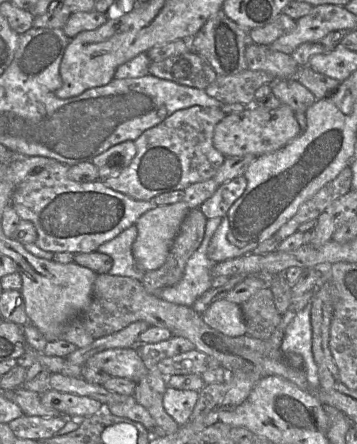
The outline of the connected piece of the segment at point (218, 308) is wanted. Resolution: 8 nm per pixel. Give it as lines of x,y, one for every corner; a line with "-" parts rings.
225,298
212,303
201,317
211,328
228,336
239,337
246,334
247,327
241,306

